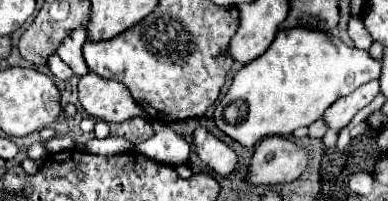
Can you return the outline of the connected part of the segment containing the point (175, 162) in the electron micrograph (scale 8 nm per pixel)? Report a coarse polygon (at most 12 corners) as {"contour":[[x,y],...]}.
{"contour":[[151,119],[155,135],[137,145],[149,159],[185,165],[191,143],[169,125]]}

